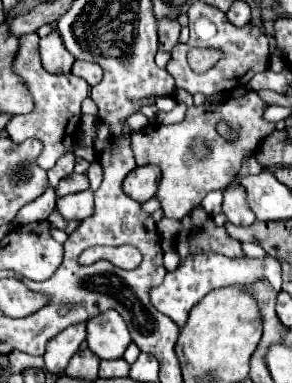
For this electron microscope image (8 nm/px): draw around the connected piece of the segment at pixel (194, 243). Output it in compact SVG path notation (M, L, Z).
M195 208L191 214L187 214L181 220L181 234L175 238L175 250L179 252L181 258L185 258L189 252L199 252L199 250L211 250L219 252L225 256L237 256L243 254L241 244L233 240L225 228L217 228L213 218L201 210Z

